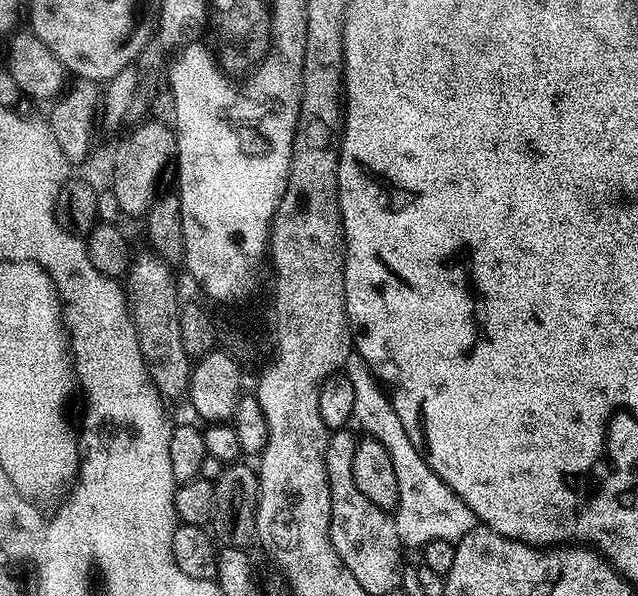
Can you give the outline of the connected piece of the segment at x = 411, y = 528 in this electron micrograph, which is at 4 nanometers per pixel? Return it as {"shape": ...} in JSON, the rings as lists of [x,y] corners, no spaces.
{"shape":[[[356,351],[349,354],[345,361],[344,373],[351,379],[351,387],[355,391],[355,405],[353,407],[353,421],[361,424],[361,433],[371,436],[387,449],[391,457],[391,464],[395,467],[395,479],[399,479],[399,503],[395,510],[397,534],[402,546],[420,547],[431,543],[435,539],[456,542],[467,531],[471,531],[478,524],[477,516],[431,471],[424,457],[407,439],[407,431],[403,431],[403,423],[399,423],[399,415],[395,415],[390,394],[375,380],[367,363]]]}

